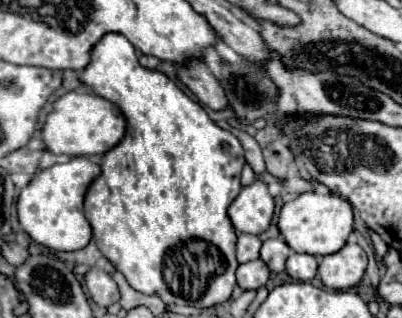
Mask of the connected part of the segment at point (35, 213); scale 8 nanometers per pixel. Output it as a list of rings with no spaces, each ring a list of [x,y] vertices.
[[[71,158],[69,162],[55,164],[35,174],[31,184],[21,190],[17,200],[17,214],[21,228],[39,244],[53,250],[81,250],[91,240],[91,226],[81,212],[85,200],[85,188],[101,174],[101,166],[93,164],[89,158]]]

